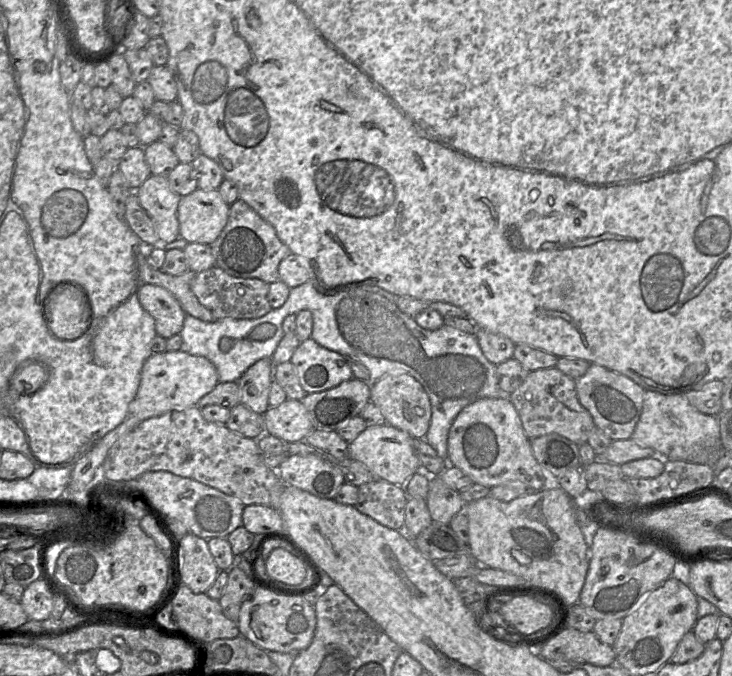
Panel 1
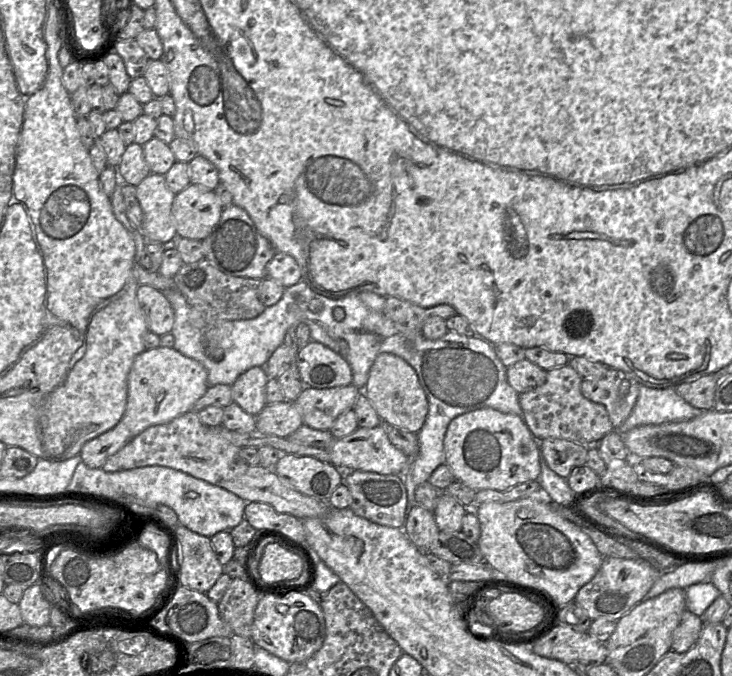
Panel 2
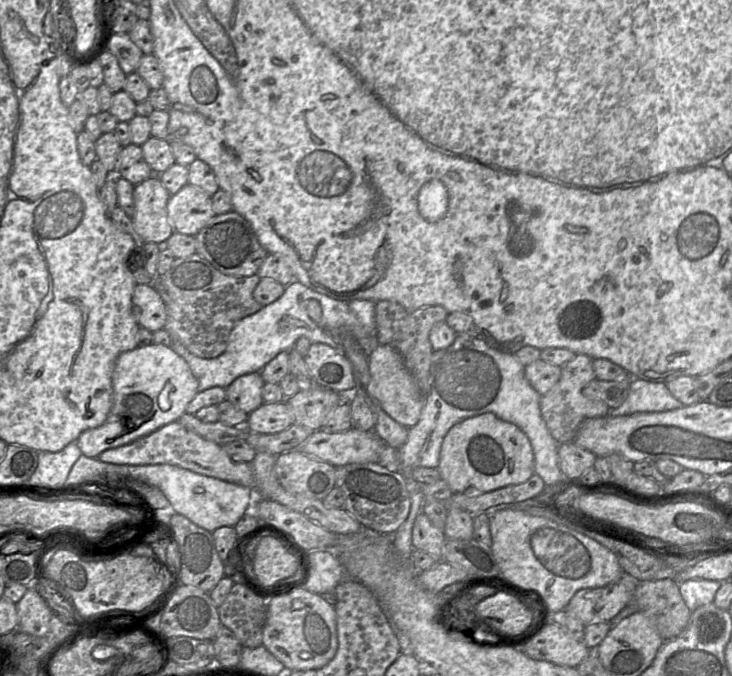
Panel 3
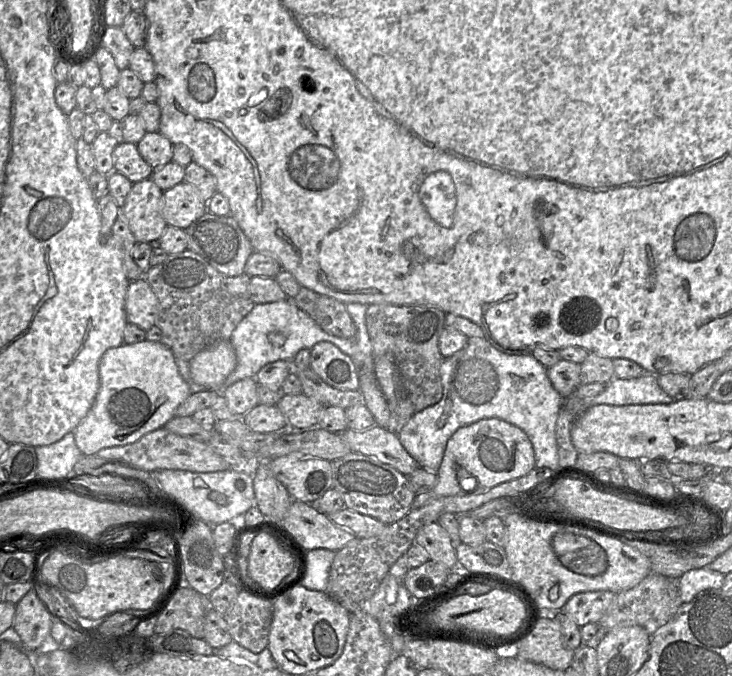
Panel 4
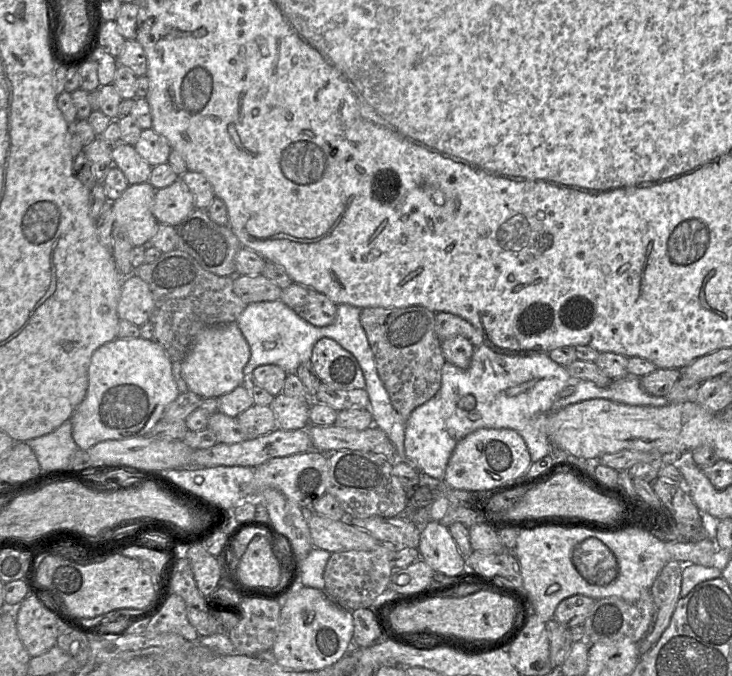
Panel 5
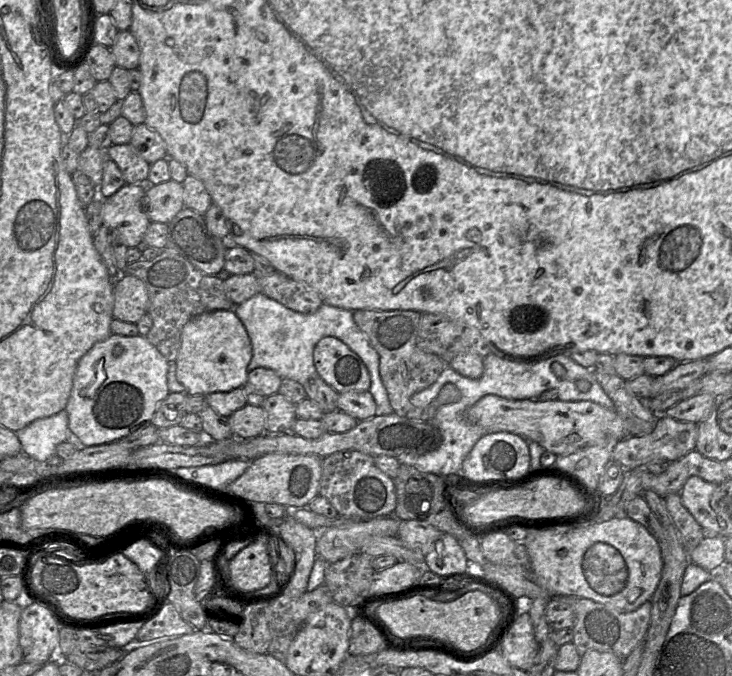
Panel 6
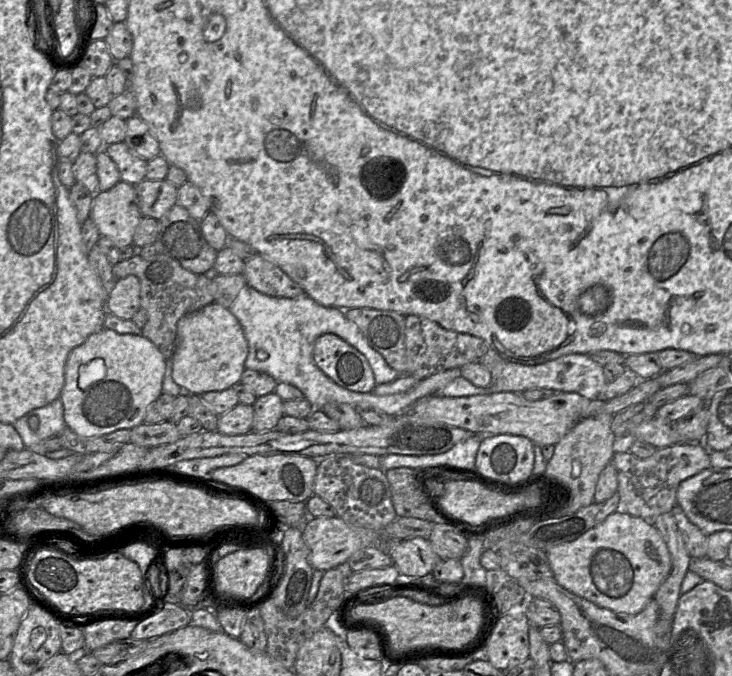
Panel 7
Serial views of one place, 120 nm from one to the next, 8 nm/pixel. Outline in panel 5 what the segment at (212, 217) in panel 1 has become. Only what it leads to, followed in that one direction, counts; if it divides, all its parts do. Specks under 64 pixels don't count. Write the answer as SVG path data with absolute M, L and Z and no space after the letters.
M180 178L155 192L152 212L159 223L175 227L194 209L194 197Z

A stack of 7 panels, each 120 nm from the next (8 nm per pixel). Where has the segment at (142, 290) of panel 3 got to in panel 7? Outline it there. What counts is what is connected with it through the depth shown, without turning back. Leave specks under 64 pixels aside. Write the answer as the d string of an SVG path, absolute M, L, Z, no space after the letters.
M129 275L117 279L107 299L107 312L124 320L131 320L140 309L140 282Z

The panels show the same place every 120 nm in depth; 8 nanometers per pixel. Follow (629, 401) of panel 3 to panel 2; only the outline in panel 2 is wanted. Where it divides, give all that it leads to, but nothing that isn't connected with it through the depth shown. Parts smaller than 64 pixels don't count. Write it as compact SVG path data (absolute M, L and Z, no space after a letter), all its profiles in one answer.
M640 385L638 399L631 414L616 430L623 434L638 426L687 421L699 416L703 411L708 410L700 410L691 406L675 391L675 388L656 389Z

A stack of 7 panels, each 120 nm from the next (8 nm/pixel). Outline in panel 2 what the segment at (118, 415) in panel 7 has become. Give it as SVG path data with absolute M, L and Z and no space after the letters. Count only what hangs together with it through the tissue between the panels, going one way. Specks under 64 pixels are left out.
M173 347L143 351L134 359L128 375L127 403L122 418L112 429L84 443L79 453L82 462L89 468L101 468L110 456L148 427L167 423L192 410L208 388L207 370L197 360Z

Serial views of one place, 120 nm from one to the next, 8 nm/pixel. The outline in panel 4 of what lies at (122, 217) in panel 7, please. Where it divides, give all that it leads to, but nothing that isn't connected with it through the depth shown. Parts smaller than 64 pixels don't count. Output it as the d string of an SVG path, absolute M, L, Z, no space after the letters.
M152 178L133 183L121 216L137 243L159 240L168 226L162 215L163 193Z

